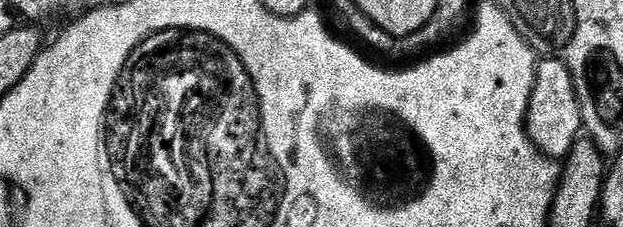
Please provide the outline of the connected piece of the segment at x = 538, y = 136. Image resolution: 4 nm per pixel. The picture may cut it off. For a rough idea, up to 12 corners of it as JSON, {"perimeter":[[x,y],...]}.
{"perimeter":[[543,58],[530,98],[531,141],[565,160],[584,131],[574,78]]}

